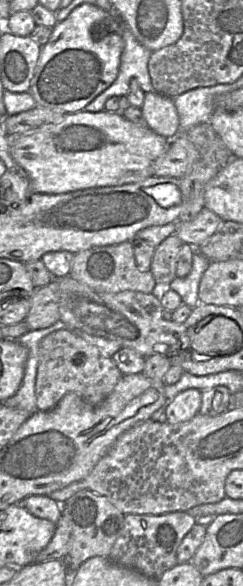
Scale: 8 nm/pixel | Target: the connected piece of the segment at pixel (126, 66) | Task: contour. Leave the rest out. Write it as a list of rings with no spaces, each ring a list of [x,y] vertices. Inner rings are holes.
[[[124,24],[124,49],[120,58],[116,81],[94,99],[84,110],[89,113],[105,111],[106,102],[113,96],[127,96],[131,91],[141,89],[145,93],[154,91],[148,70],[152,52],[142,46]]]

